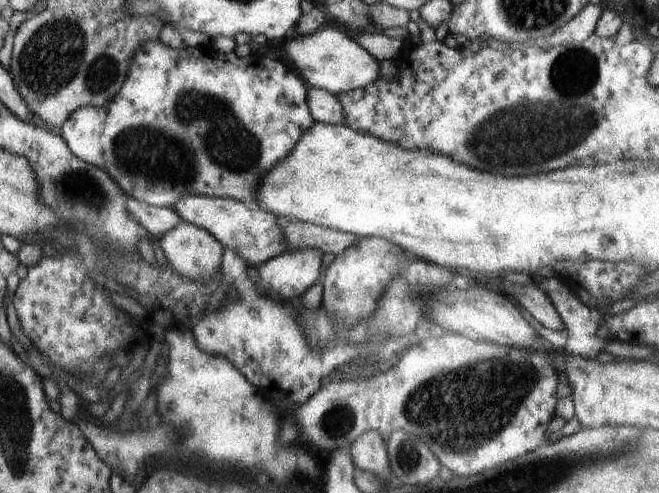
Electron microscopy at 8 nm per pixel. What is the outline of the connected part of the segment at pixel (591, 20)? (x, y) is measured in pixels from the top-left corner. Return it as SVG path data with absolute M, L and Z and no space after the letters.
M588 3L574 18L553 32L546 39L546 44L552 47L566 43L579 43L585 41L595 28L604 9L604 5L594 6Z

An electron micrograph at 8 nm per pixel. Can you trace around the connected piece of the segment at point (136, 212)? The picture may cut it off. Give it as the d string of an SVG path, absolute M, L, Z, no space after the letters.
M131 196L125 199L127 216L143 226L152 239L160 238L166 231L184 221L172 207L152 206Z

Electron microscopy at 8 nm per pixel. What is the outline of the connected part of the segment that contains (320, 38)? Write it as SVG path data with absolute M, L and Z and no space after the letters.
M334 28L317 30L311 35L300 36L293 33L291 39L289 38L278 50L280 52L279 58L275 58L267 47L269 46L262 44L257 49L264 56L282 61L296 69L308 86L326 89L335 95L368 86L380 77L379 60L366 52L357 42L354 42L347 32L340 32Z

